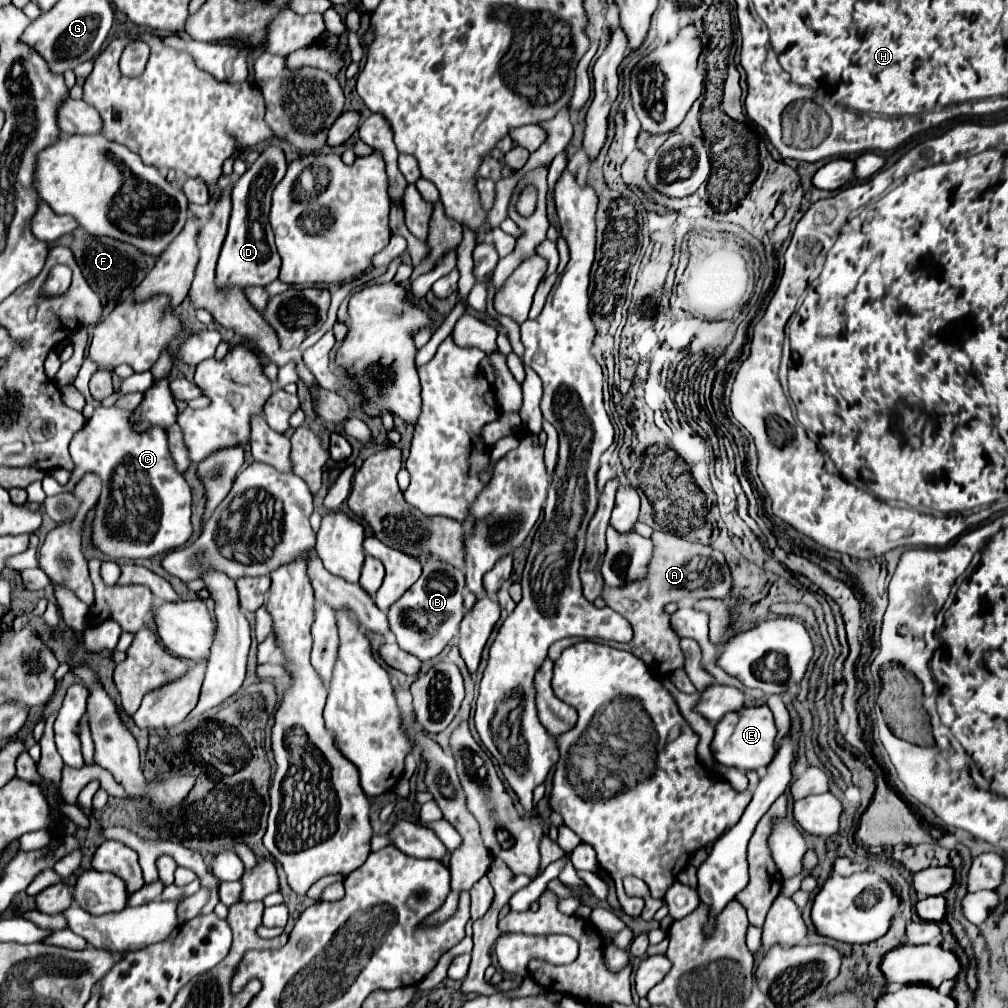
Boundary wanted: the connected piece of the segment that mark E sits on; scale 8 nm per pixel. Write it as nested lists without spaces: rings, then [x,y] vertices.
[[[767,705],[743,707],[741,711],[727,713],[723,721],[715,725],[711,751],[713,751],[713,757],[725,767],[737,767],[741,771],[759,769],[759,767],[767,767],[773,759],[775,735],[777,735],[777,729],[775,729],[773,713],[769,711]]]

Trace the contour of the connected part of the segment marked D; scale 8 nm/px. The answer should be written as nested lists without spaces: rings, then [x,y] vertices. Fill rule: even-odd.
[[[267,145],[259,159],[247,167],[247,171],[233,185],[233,211],[229,221],[229,233],[225,237],[223,249],[219,253],[215,283],[219,289],[239,287],[247,289],[249,285],[267,285],[279,275],[279,253],[275,247],[275,237],[269,225],[269,209],[271,209],[271,193],[275,185],[283,179],[287,169],[285,153],[277,145]]]

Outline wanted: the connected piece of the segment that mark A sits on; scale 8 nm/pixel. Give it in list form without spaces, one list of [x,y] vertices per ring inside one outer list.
[[[653,531],[653,557],[649,565],[649,573],[643,581],[633,581],[631,585],[621,587],[603,587],[603,601],[617,613],[621,613],[633,627],[633,639],[629,643],[611,643],[613,647],[621,647],[631,651],[635,657],[645,661],[651,673],[659,679],[665,679],[671,671],[683,667],[683,653],[679,649],[679,637],[673,633],[670,615],[663,611],[665,603],[679,599],[725,599],[731,589],[731,573],[725,563],[723,553],[711,549],[709,545],[691,543],[667,531]]]

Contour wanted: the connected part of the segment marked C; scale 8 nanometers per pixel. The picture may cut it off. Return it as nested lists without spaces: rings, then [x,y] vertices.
[[[99,407],[93,411],[91,419],[85,423],[85,427],[73,437],[71,441],[71,459],[75,461],[75,469],[71,471],[69,483],[59,485],[55,479],[45,477],[43,479],[43,491],[47,497],[53,497],[57,493],[71,493],[77,481],[85,473],[95,473],[101,477],[101,495],[95,505],[95,517],[91,523],[91,539],[93,545],[111,559],[149,559],[159,553],[163,553],[163,543],[169,545],[181,545],[187,543],[193,535],[191,529],[191,489],[183,475],[173,467],[173,461],[169,457],[167,449],[167,433],[159,427],[139,435],[133,433],[127,419],[131,411],[123,411],[119,407]]]

